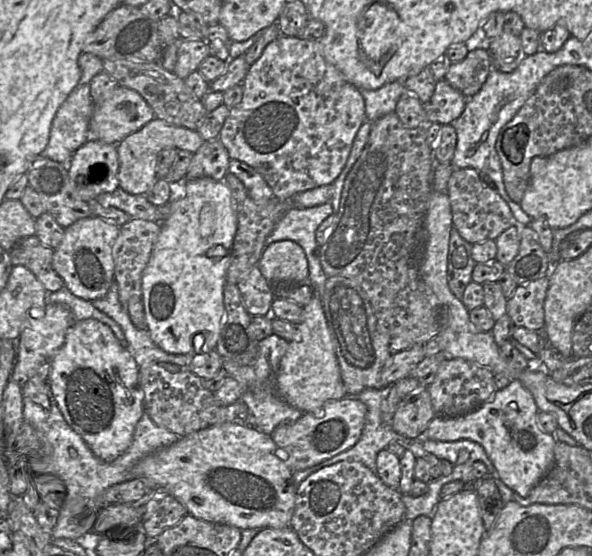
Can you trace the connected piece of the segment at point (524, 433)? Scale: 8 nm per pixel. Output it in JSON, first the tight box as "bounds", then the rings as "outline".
{"bounds":[422,379,557,497],"outline":[[[514,379],[504,389],[496,390],[491,399],[475,411],[457,417],[435,416],[422,434],[431,440],[469,439],[479,443],[496,468],[499,479],[519,496],[526,497],[554,464],[557,440],[553,434],[540,429],[539,412],[531,392]]]}

